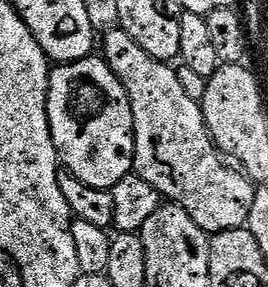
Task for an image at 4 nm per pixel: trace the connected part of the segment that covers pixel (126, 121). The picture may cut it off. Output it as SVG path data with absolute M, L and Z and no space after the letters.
M91 55L51 68L46 100L50 134L61 164L84 183L113 189L134 167L134 120L126 89L101 56Z

